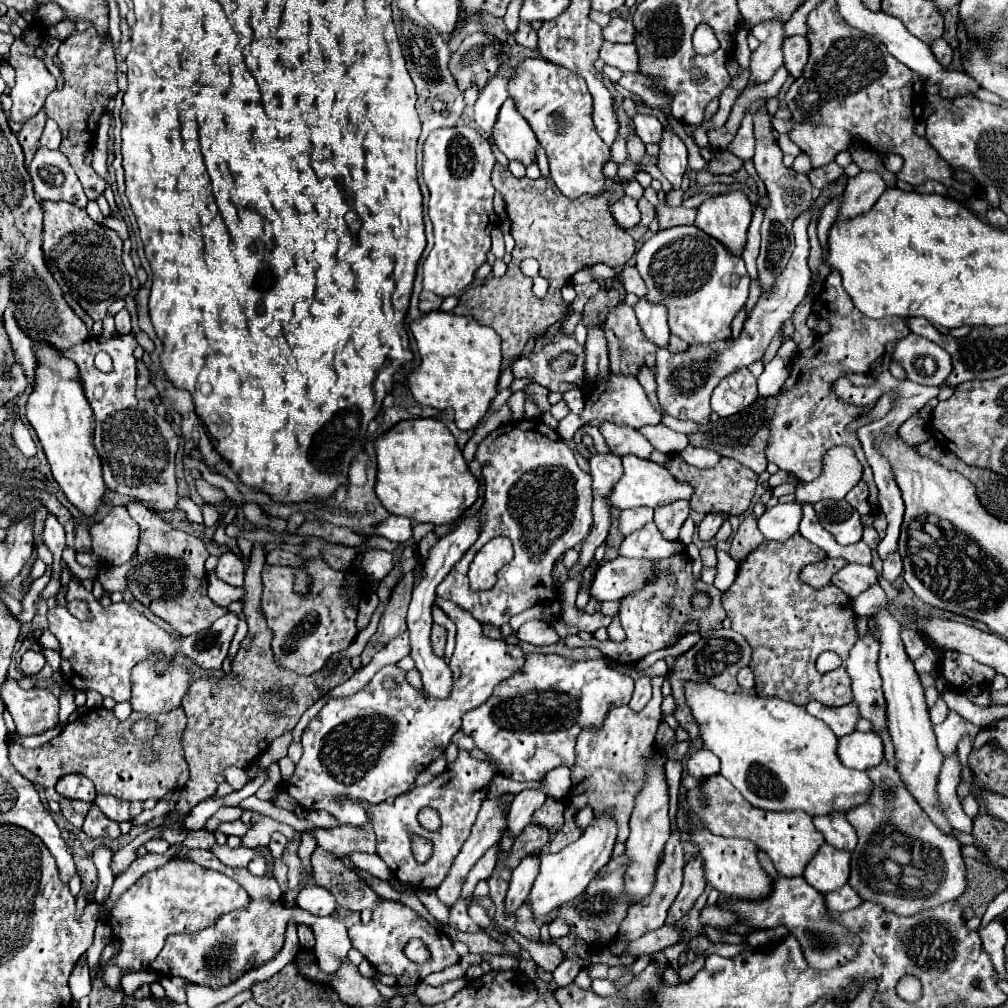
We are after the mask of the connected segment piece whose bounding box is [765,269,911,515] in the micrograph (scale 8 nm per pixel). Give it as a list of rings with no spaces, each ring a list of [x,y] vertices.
[[[833,269],[829,277],[825,279],[825,285],[821,293],[817,295],[813,303],[813,313],[825,321],[831,323],[831,329],[827,335],[821,335],[813,341],[813,345],[807,351],[797,351],[797,355],[791,359],[789,367],[789,379],[781,387],[781,391],[775,395],[777,405],[773,411],[773,417],[769,419],[769,441],[765,449],[767,461],[775,463],[779,469],[795,475],[799,481],[815,481],[821,471],[821,459],[827,449],[835,445],[847,445],[857,453],[859,463],[863,465],[863,477],[861,481],[849,491],[849,503],[861,513],[861,515],[875,515],[879,511],[879,499],[877,499],[877,487],[873,483],[871,469],[867,467],[861,441],[857,439],[855,431],[849,431],[849,423],[861,419],[863,407],[851,405],[843,399],[839,399],[833,391],[833,383],[851,373],[869,373],[871,365],[885,355],[885,343],[907,337],[911,333],[905,317],[883,317],[883,319],[871,319],[865,317],[859,309],[855,309],[851,297],[841,285],[841,273]]]

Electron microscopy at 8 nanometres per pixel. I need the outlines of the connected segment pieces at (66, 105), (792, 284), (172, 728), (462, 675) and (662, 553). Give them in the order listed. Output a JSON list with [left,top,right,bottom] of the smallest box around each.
[[45,27,119,201],[655,209,811,425],[9,707,189,801],[281,597,525,827],[619,523,685,559]]

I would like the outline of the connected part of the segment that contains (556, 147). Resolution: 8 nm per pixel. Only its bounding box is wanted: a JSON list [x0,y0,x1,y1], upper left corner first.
[507,57,611,199]

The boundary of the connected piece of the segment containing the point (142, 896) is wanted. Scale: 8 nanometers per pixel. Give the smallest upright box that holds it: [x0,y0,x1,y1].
[103,859,247,989]

